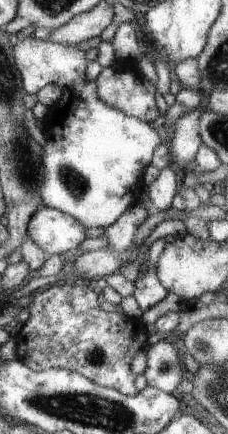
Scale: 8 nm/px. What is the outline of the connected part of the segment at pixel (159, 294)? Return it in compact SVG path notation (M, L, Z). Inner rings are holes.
M146 257L140 266L138 278L134 281L135 290L133 292L134 298L136 298L136 302L138 302L142 312L146 312L148 308L152 308L160 300L164 300L169 293L158 280L155 268L147 268L145 262Z

